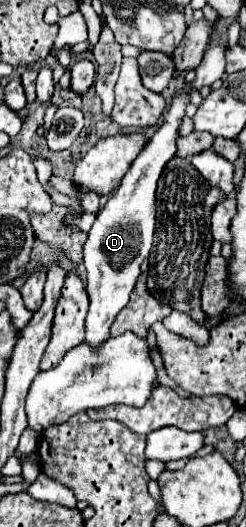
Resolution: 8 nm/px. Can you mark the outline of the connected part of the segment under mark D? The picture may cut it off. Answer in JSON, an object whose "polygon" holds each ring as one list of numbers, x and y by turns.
{"polygon":[[210,38,212,46,206,48,200,66,196,68,196,78,190,82,188,90,180,88,168,106,162,126,154,132,148,140,146,148,138,154,132,162,130,170,122,178,116,192,110,194,106,206,98,212,92,230,88,232,88,240,84,244,84,266,88,270,88,298,90,310,86,318,86,344,96,348,98,344,108,340,110,324,114,322,116,314,128,304,130,292,136,286,140,276,140,264,148,258,152,242,154,242,154,226,156,226,156,182,170,158,176,154,176,140,182,118,186,116,186,106,190,102,190,94,194,90,202,90,204,86,214,84,224,74,224,52,226,46,218,42,218,38]]}

